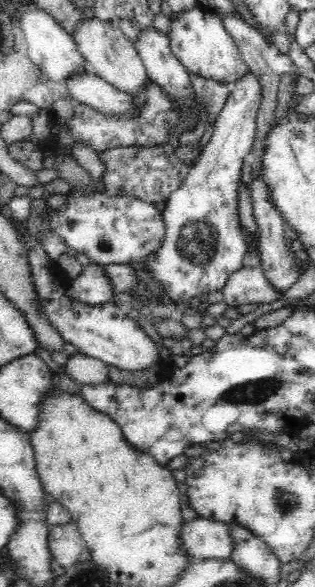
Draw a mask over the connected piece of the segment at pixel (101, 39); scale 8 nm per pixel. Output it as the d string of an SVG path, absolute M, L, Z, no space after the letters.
M87 17L79 24L76 31L73 32L73 39L78 47L78 52L87 62L88 68L118 91L127 94L141 90L145 79L149 77L145 65L137 53L135 43L128 40L118 27L113 27L112 23L104 22L97 17L93 19Z

